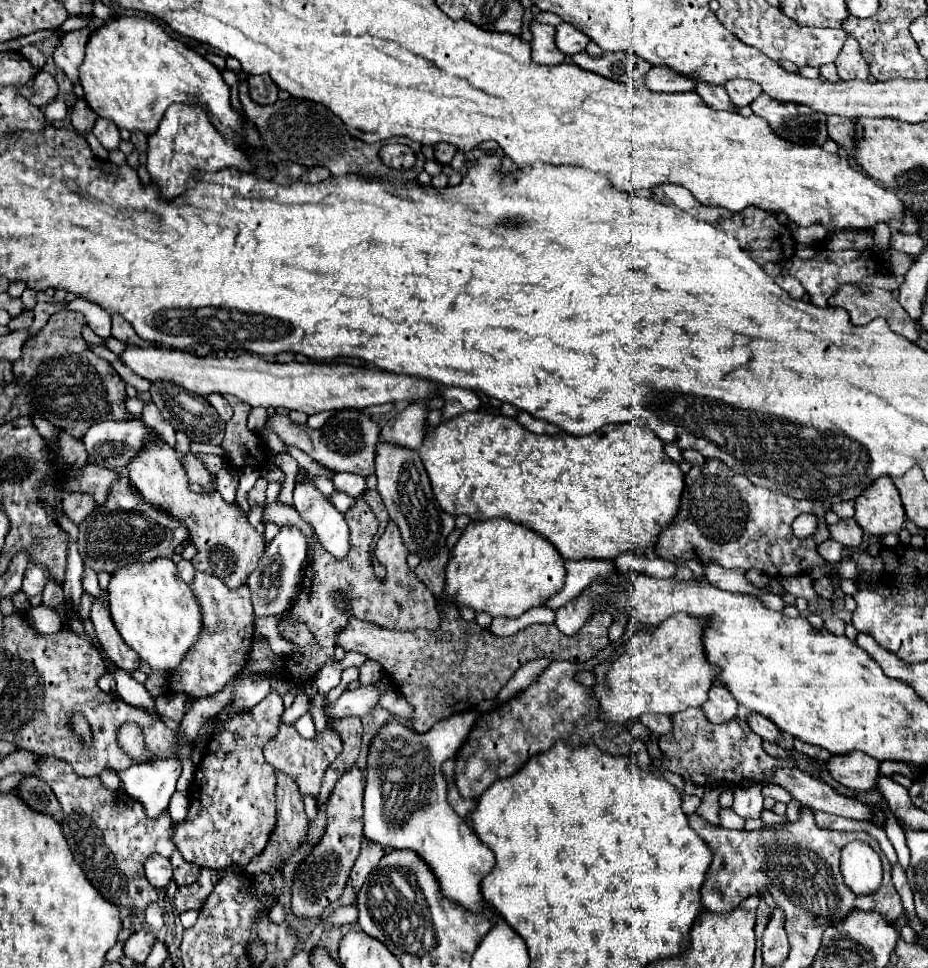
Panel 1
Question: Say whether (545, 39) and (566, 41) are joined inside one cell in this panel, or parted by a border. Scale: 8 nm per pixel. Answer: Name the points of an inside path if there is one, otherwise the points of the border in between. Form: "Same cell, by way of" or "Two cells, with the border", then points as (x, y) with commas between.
Two cells, with the border (556, 28), (555, 39), (557, 47), (563, 53), (565, 53), (565, 55), (568, 55), (569, 59)

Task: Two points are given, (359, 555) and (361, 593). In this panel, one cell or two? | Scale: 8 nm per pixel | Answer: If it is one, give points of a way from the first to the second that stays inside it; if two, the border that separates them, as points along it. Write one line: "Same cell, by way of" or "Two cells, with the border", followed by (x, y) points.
Same cell, by way of (362, 574)

